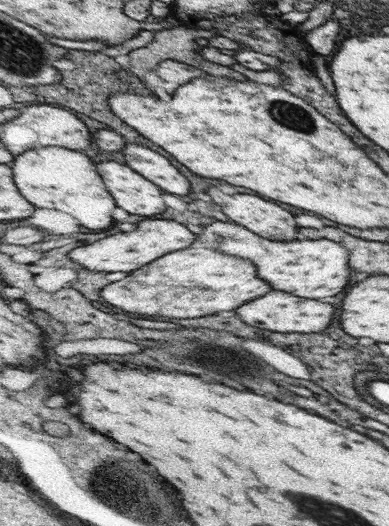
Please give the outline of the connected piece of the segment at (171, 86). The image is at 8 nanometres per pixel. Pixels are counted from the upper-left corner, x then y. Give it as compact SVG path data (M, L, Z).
M163 60L155 66L155 69L150 69L145 77L140 79L149 88L153 86L164 88L164 92L173 96L180 86L195 78L204 78L207 75L207 72L189 64L177 60Z

